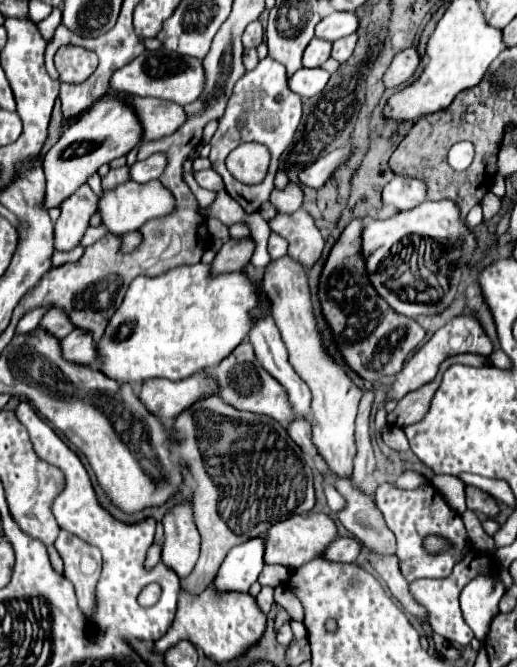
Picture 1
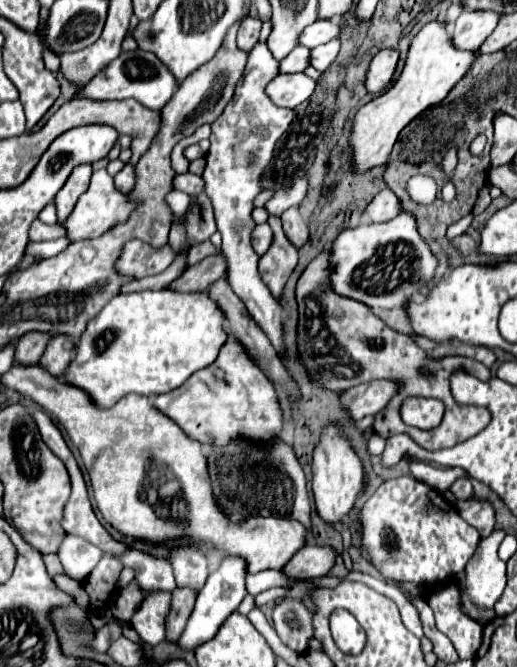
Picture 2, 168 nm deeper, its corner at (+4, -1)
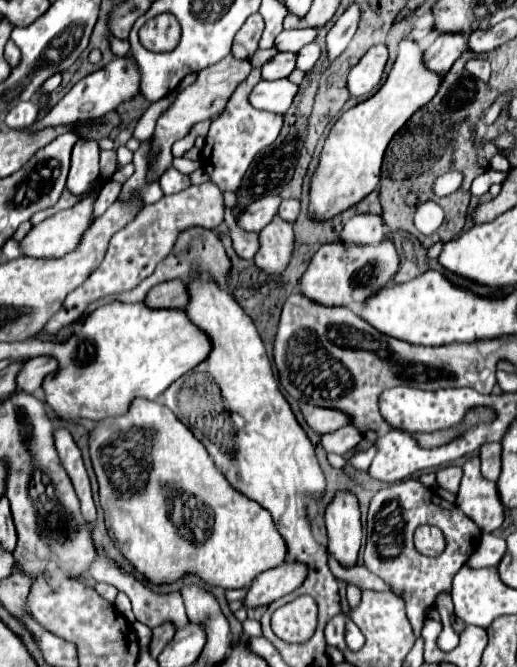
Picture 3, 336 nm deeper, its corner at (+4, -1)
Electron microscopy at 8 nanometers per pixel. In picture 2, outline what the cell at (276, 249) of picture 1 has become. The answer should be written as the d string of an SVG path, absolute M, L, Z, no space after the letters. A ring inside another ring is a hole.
M259 224L253 228L251 232L251 244L253 244L253 250L261 256L269 250L269 244L273 242L273 232L269 228L269 224Z

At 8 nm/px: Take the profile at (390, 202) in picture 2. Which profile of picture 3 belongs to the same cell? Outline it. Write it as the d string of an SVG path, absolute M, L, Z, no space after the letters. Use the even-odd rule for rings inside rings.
M371 212L353 216L341 232L341 240L349 244L377 244L383 236L383 218Z

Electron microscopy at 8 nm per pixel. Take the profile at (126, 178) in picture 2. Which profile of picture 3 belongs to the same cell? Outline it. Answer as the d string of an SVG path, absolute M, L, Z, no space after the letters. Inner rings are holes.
M107 180L107 184L101 188L101 194L95 202L95 210L93 210L95 216L101 216L117 200L117 196L121 194L121 188L123 184L115 184L115 180Z

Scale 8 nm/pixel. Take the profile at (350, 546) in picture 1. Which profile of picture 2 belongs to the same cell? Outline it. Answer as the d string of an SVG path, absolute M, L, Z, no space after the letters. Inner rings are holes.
M305 544L297 554L281 568L281 572L287 576L291 582L301 582L309 578L321 578L325 576L337 554L329 546L319 546L319 544Z

